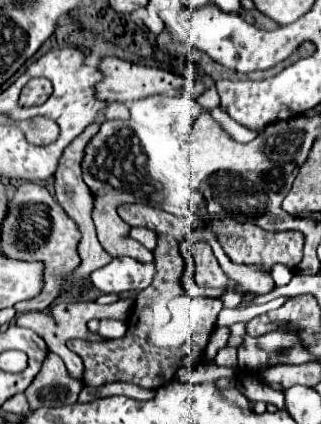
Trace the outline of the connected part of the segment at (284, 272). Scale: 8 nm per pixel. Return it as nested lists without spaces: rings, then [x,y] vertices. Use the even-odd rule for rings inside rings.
[[[274,265],[274,269],[272,269],[272,279],[274,279],[276,287],[284,287],[284,285],[288,285],[292,275],[294,275],[294,273],[290,273],[290,269],[286,269],[284,265]]]

